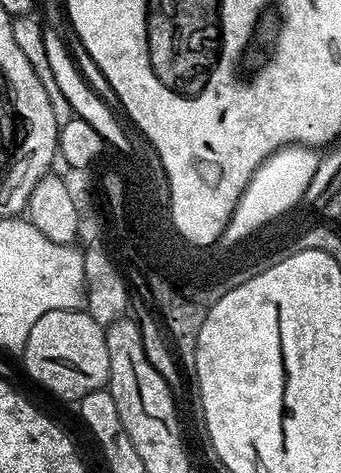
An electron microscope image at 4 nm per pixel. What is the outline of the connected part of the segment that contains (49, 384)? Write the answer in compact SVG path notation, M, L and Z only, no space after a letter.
M50 310L50 314L42 314L34 326L30 326L30 334L22 349L24 368L32 380L37 380L48 392L53 392L60 400L78 402L86 394L101 391L108 383L110 374L110 350L106 350L105 325L94 322L86 310Z

